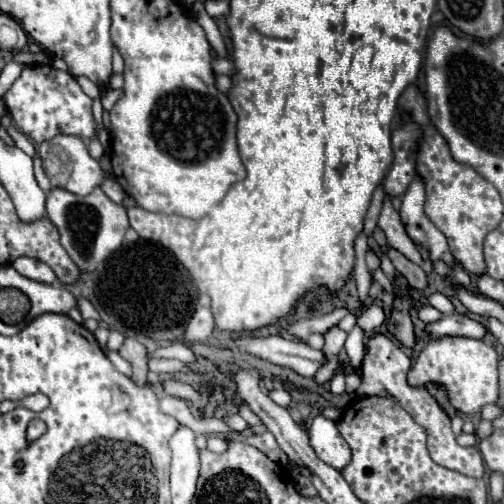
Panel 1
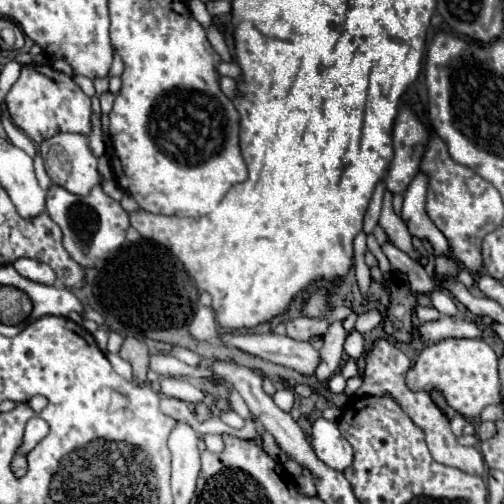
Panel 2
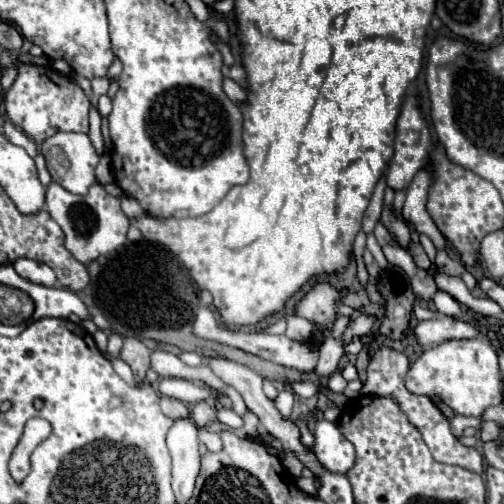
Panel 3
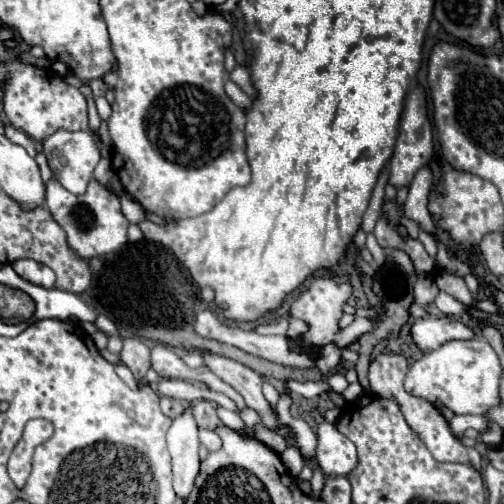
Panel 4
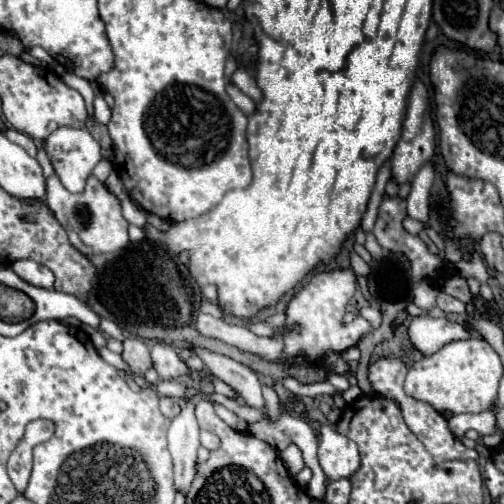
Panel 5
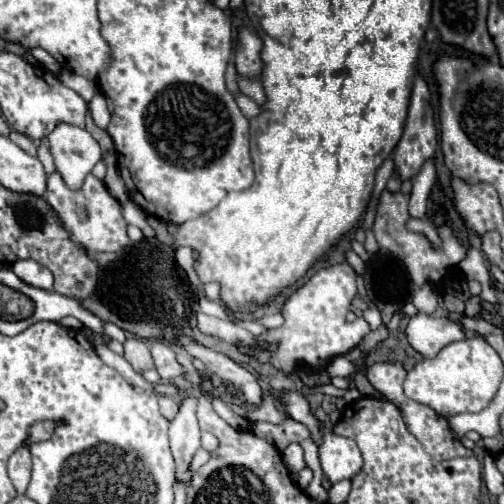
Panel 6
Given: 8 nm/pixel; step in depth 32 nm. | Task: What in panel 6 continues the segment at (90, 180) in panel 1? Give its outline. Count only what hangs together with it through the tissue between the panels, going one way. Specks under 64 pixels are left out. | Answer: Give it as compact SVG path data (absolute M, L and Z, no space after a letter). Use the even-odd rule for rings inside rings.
M58 124L48 140L50 154L64 184L70 190L80 190L94 164L102 160L98 142L90 136L86 128L78 128L72 124Z

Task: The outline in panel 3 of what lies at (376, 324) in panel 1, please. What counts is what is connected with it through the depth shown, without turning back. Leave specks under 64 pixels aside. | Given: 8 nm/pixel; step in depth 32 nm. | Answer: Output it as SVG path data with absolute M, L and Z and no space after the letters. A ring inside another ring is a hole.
M362 314L358 320L354 320L354 324L350 328L346 328L344 342L348 342L352 336L364 336L364 334L372 332L376 322L378 322L378 318L374 314Z

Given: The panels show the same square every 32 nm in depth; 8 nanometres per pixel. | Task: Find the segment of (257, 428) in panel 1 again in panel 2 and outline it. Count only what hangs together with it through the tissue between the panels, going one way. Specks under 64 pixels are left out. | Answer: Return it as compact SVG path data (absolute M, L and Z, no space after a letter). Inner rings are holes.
M232 388L232 394L230 394L230 402L232 402L232 408L244 418L244 420L248 420L248 418L254 418L252 416L252 412L248 410L248 406L246 406L246 402L242 400L242 396Z

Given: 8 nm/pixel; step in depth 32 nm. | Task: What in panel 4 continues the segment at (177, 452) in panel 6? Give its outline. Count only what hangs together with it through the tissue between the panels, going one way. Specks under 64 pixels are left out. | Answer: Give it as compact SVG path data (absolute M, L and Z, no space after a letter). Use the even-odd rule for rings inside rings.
M192 410L178 418L174 418L168 430L168 452L172 456L172 472L174 472L174 492L178 498L186 500L194 488L194 480L200 470L198 458L198 426L194 422Z

